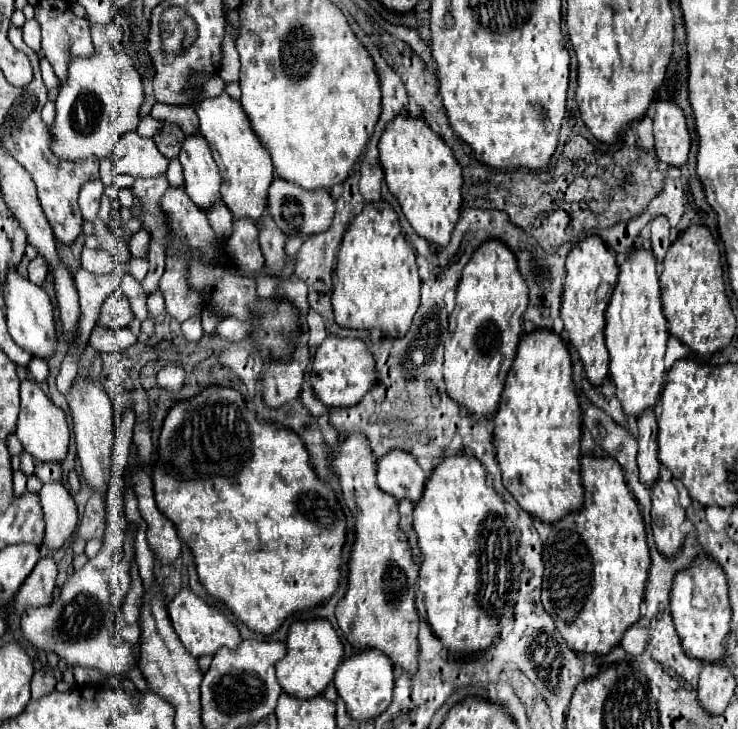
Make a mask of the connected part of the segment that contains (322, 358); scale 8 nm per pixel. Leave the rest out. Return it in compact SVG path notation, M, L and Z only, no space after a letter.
M327 336L327 340L317 348L311 366L311 388L315 396L331 408L355 406L375 382L375 360L373 354L361 340Z

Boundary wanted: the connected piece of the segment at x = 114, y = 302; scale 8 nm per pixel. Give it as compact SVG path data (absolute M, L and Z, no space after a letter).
M117 288L103 302L103 306L99 310L99 316L97 316L97 326L109 328L109 330L119 330L119 328L129 326L131 320L133 320L133 312L129 308L129 300L121 292L121 288Z

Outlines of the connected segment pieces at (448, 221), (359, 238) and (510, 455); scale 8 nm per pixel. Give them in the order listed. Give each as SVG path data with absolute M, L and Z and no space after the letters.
M397 116L387 124L379 140L379 162L385 172L387 188L399 200L415 234L435 248L445 248L459 222L463 206L461 166L453 158L449 146L425 124L423 118Z
M385 200L365 204L363 212L355 216L345 232L339 248L331 296L335 322L355 330L379 328L389 338L403 338L419 308L419 296L417 256L401 232L399 216Z
M541 330L525 334L517 348L517 358L507 374L505 390L501 396L499 410L493 418L493 444L497 462L503 474L503 484L517 500L517 504L533 518L543 522L559 522L571 512L577 512L583 504L583 486L579 476L581 460L581 408L573 386L573 366L567 346L561 336Z

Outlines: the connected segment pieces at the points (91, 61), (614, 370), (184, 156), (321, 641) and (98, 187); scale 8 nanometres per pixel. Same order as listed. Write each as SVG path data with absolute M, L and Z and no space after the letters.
M105 46L93 58L71 60L69 78L61 84L55 100L57 114L51 124L51 152L63 160L109 158L117 140L133 132L139 124L139 108L143 102L143 80L133 66L135 62L121 50L121 46Z
M633 250L629 260L619 266L619 280L607 308L607 350L611 382L617 388L617 398L625 416L639 416L647 408L655 408L665 382L665 346L667 320L661 306L661 288L655 272L655 256L651 250Z
M201 134L185 136L179 152L179 162L185 174L185 192L201 210L211 210L221 202L221 174Z
M311 620L303 624L293 624L287 636L287 654L275 664L277 680L283 692L309 700L313 696L323 694L327 684L333 680L333 674L343 660L343 644L327 620Z
M93 180L93 182L83 184L83 188L79 192L79 208L83 212L83 220L93 222L97 218L103 190L105 190L105 186L101 180Z

